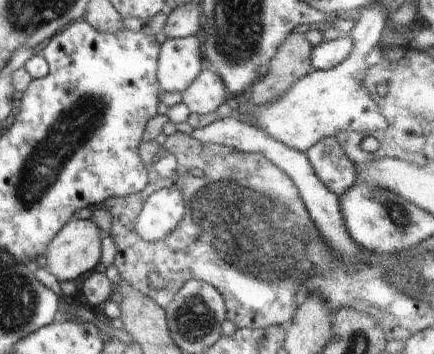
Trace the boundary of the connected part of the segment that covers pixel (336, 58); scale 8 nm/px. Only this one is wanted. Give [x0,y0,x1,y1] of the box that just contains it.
[311,33,354,70]

